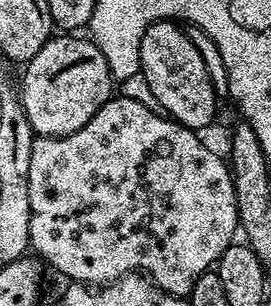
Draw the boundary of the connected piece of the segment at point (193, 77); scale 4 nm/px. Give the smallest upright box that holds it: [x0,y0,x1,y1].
[139,21,217,129]

